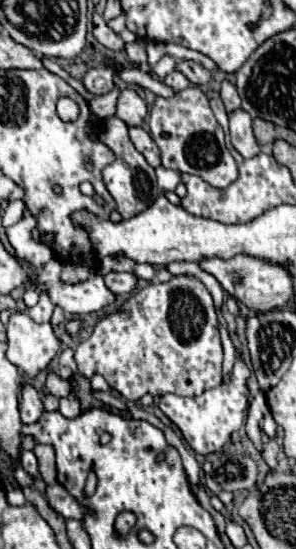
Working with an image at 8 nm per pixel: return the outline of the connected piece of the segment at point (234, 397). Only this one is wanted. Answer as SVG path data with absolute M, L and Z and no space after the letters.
M236 355L230 381L222 381L222 385L204 391L200 397L178 397L172 393L162 395L158 407L182 431L186 443L194 449L194 453L210 455L222 451L230 443L230 435L246 423L248 397L250 397L248 377L250 377L250 369L242 361L242 357Z

